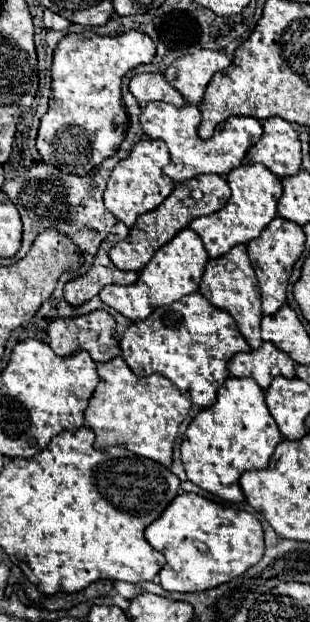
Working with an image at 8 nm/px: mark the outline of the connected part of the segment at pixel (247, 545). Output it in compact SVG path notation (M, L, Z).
M180 492L178 498L174 498L174 502L166 508L166 514L162 514L158 522L152 522L144 530L144 536L150 542L150 546L154 546L166 558L166 566L160 570L158 576L160 576L160 586L168 592L198 592L198 590L220 586L240 576L242 572L246 572L250 566L260 562L260 558L264 556L262 524L250 512L226 508L198 494Z

